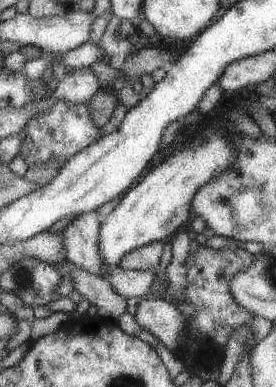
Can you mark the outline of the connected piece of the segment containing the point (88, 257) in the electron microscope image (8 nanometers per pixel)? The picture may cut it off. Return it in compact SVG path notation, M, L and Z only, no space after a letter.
M93 210L74 217L62 232L67 261L90 274L105 276L108 271L100 254L101 220Z

